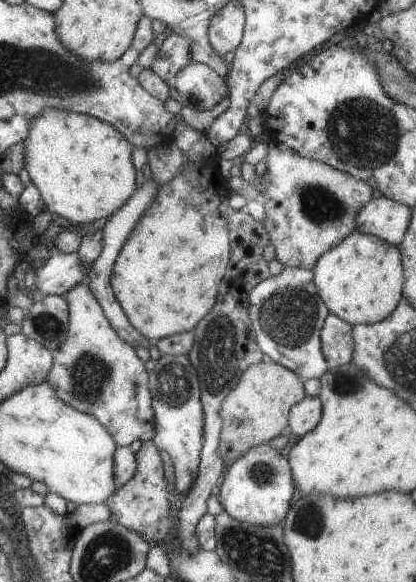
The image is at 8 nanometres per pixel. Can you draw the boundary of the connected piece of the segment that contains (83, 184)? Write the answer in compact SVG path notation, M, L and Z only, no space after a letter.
M43 109L37 117L33 117L33 121L29 121L29 135L25 137L25 165L24 169L29 174L30 182L37 188L41 196L41 201L43 206L47 209L46 211L56 214L60 217L65 218L69 221L74 227L82 224L89 224L99 219L105 219L110 217L121 205L125 204L125 201L129 199L131 193L135 190L135 173L136 169L134 168L132 161L132 146L129 144L129 141L125 140L125 137L121 136L121 133L117 132L117 129L114 129L109 125L109 123L100 121L99 119L90 117L85 114L77 113L67 113L65 111L59 111L59 109Z

